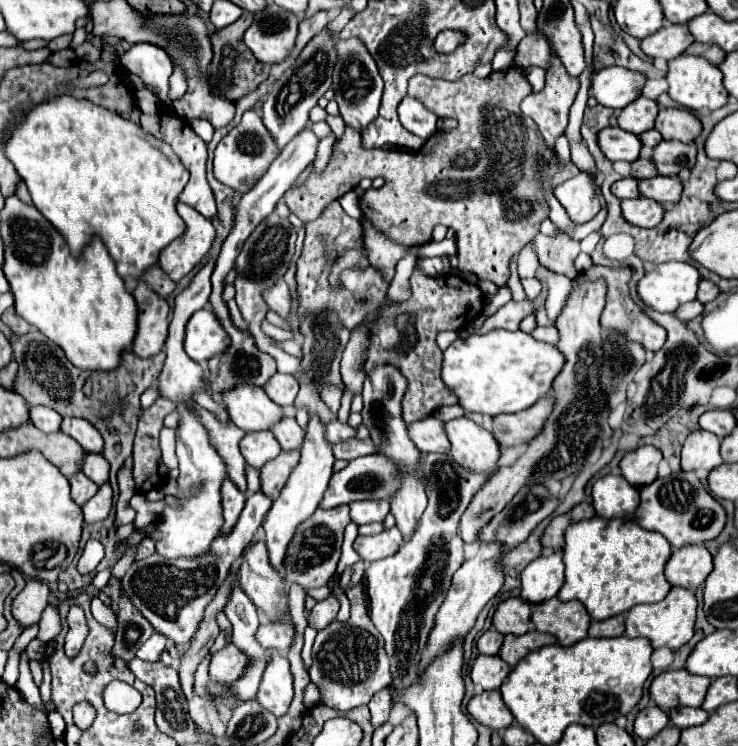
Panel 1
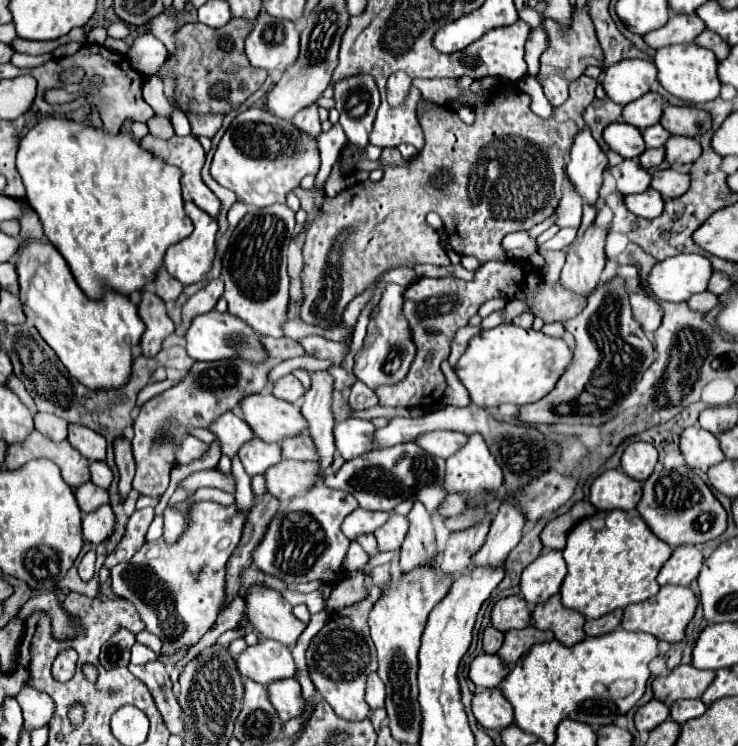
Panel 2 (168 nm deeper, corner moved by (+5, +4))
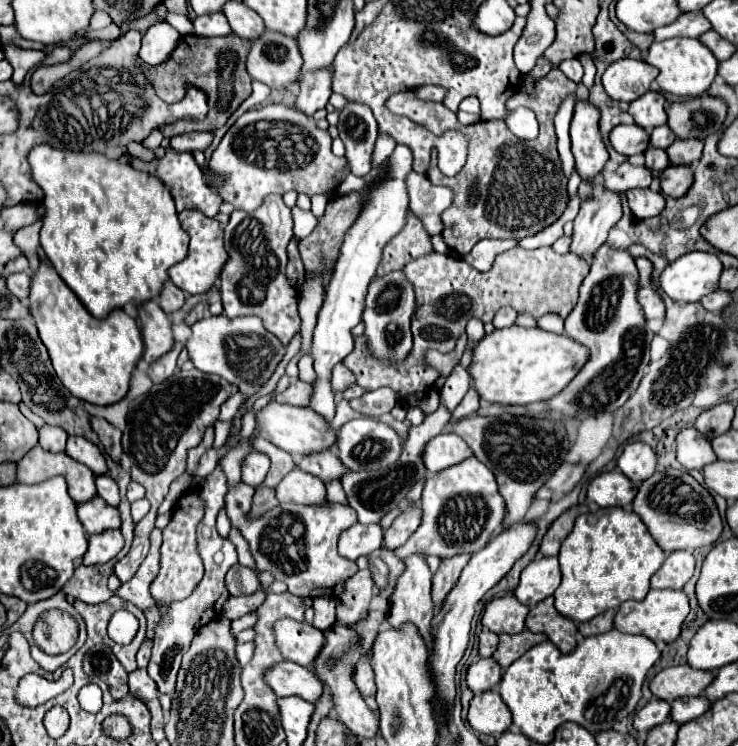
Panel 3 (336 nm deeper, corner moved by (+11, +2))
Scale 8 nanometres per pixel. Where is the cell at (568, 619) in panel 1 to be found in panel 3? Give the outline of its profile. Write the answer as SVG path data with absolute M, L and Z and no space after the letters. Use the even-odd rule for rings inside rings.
M546 597L530 609L526 627L536 633L546 633L548 639L562 651L570 653L576 647L576 625L572 619L560 615L554 607L554 597Z

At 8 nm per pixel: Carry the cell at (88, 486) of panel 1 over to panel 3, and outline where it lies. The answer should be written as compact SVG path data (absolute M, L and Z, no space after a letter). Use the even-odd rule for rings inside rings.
M96 497L92 503L78 505L78 519L84 525L88 535L98 535L108 529L120 529L120 513L116 507L104 503L104 499Z

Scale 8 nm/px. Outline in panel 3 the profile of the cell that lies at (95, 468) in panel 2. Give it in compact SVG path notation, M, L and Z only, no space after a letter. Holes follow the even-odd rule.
M98 475L96 477L96 487L98 487L98 495L106 501L106 503L110 503L112 507L118 507L118 503L120 503L120 495L118 495L118 485L116 485L116 481L110 477L110 475Z

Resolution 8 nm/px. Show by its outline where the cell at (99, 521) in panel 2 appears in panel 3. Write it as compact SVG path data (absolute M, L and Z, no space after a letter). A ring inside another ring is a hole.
M110 531L108 535L90 535L88 541L90 541L90 545L88 545L88 551L82 559L84 565L108 563L124 547L124 537L120 531Z

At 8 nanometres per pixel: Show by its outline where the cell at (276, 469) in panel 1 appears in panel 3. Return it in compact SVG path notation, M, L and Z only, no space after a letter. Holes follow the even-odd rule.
M294 469L276 487L276 497L280 503L300 503L300 505L326 505L326 487L314 475L302 469Z

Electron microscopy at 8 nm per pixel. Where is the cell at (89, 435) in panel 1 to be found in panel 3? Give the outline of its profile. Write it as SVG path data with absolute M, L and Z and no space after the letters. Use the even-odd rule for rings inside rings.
M68 437L66 453L72 459L76 459L78 463L84 463L86 467L90 467L94 471L94 475L106 475L106 471L108 471L106 461L104 461L104 455L90 441L84 441L80 437Z

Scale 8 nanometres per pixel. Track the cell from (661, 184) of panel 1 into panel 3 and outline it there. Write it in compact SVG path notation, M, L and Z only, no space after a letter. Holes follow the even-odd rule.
M670 165L660 175L662 193L670 195L670 197L682 197L682 195L686 195L686 191L692 187L692 183L694 183L694 173L690 171L688 165L678 165L678 167Z

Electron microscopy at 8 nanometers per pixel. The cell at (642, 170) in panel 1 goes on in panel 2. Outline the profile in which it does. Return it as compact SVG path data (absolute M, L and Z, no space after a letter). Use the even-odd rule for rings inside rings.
M660 147L660 149L646 149L646 151L638 157L638 163L640 163L644 169L648 169L648 171L652 171L652 169L660 167L660 163L662 163L662 161L664 161L662 147Z

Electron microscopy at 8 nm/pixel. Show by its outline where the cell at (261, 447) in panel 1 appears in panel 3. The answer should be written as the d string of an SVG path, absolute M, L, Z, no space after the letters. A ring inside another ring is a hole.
M252 451L242 463L242 481L250 487L258 487L270 469L270 459L264 453Z

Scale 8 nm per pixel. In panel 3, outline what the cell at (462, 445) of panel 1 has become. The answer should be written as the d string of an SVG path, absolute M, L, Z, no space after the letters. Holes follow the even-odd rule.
M476 457L430 475L422 491L422 509L424 517L418 531L402 547L394 549L402 559L414 553L436 555L440 559L462 553L474 555L502 527L502 519L506 517L506 503L498 493L496 477Z

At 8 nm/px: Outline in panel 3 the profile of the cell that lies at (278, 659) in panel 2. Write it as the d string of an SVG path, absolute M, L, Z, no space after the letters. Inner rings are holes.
M282 661L268 669L266 683L278 697L302 697L308 703L318 703L324 687L312 669L296 667L292 661Z

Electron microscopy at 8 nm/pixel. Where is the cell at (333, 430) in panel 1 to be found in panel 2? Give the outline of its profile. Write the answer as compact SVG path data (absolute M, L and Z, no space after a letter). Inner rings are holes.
M346 419L336 423L334 427L334 439L336 449L344 459L354 459L362 453L366 453L366 441L370 441L370 433L374 433L374 427L366 419Z

